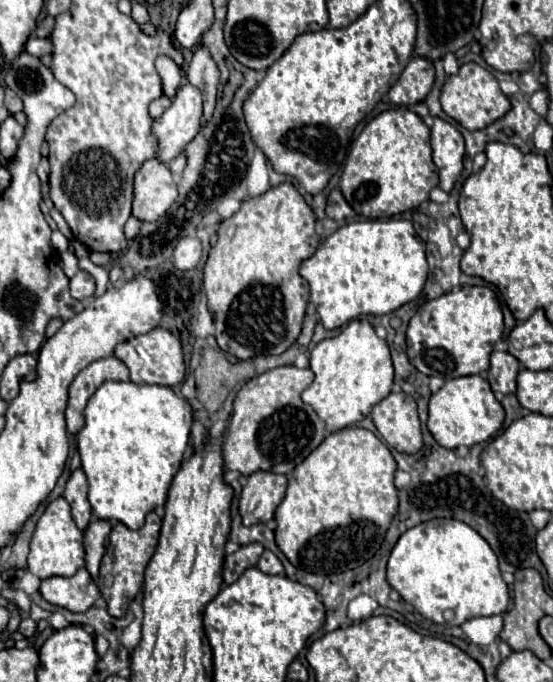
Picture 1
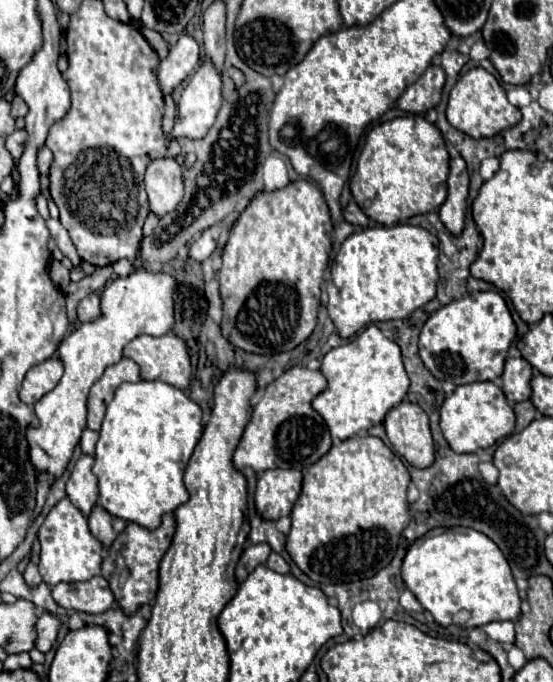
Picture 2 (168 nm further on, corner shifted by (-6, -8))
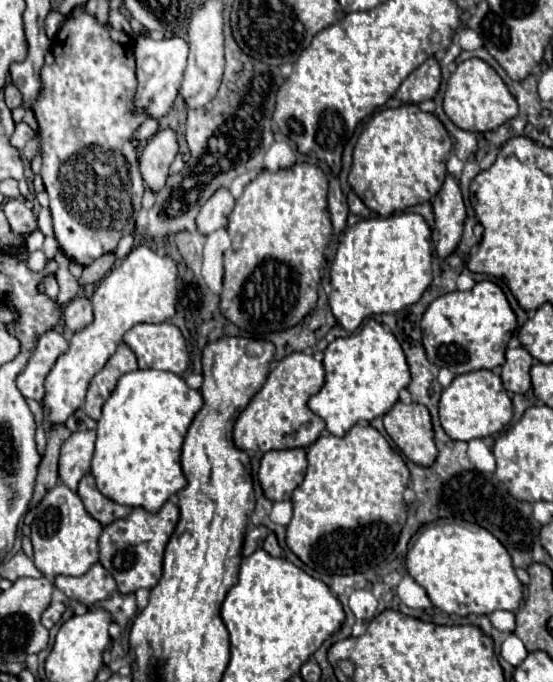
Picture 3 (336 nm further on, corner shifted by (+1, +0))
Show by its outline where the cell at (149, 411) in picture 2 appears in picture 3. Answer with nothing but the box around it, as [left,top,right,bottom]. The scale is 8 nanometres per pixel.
[92,368,202,512]

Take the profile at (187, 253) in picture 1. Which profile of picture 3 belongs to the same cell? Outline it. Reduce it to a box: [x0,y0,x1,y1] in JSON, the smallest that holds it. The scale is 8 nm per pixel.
[198,188,234,234]

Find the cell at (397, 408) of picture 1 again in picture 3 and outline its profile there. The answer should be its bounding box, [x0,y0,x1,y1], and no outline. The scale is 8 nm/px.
[384,402,438,466]

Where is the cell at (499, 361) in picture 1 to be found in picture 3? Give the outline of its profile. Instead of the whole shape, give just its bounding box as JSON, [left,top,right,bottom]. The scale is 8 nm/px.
[502,348,534,392]

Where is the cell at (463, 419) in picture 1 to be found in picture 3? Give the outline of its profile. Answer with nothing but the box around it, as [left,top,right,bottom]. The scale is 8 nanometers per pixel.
[440,370,512,442]

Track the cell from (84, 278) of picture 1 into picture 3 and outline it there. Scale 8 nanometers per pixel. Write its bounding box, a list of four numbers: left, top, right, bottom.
[62,296,92,332]

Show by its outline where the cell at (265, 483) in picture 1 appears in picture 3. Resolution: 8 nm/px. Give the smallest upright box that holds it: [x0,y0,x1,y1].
[258,450,306,502]

